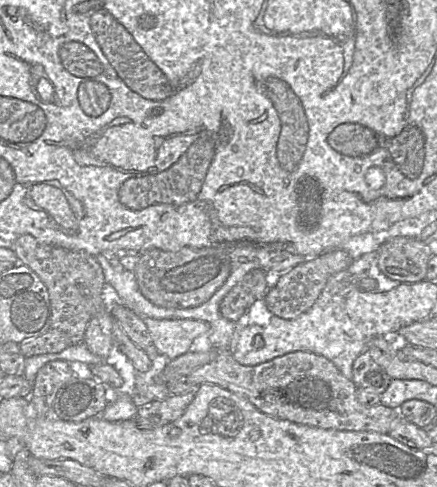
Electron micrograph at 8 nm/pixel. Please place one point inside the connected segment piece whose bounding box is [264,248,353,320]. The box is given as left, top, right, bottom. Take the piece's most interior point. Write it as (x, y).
(295, 292)

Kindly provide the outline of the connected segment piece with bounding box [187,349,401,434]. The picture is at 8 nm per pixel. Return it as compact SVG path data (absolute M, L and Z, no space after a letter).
M229 349L214 350L214 358L209 363L187 376L195 388L201 384L217 385L245 398L259 411L275 419L328 430L388 434L401 418L399 409L360 403L356 397L356 385L322 355L296 351L255 366L244 366L234 360Z

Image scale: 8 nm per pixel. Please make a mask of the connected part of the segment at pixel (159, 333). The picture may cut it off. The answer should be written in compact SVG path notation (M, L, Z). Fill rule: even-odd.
M143 317L153 344L159 354L174 360L190 352L195 338L205 334L210 326L205 321L191 319L153 319Z

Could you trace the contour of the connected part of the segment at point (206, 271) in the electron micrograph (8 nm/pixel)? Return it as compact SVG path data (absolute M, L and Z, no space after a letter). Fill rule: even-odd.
M229 247L182 248L178 251L149 249L139 254L134 269L143 296L164 308L192 308L207 302L231 273Z

